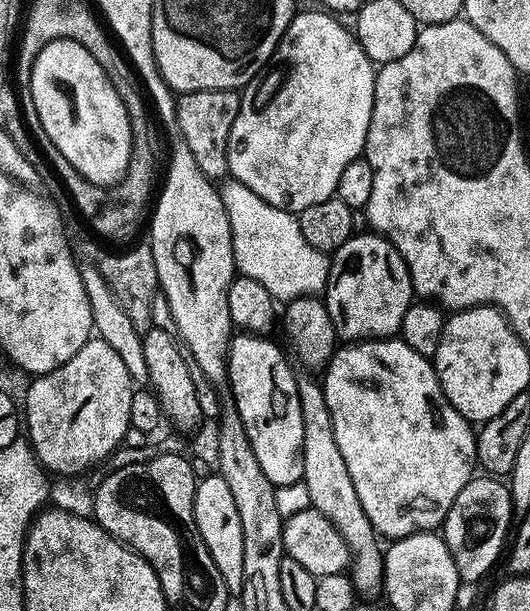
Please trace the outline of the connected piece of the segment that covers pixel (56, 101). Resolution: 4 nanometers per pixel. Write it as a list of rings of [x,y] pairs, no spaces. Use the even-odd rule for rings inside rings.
[[[52,41],[38,54],[29,86],[42,129],[46,130],[50,142],[74,166],[74,170],[78,170],[82,178],[101,184],[104,188],[119,184],[128,172],[128,163],[132,157],[132,127],[126,106],[118,90],[114,90],[107,68],[98,66],[98,58],[94,58],[94,54],[86,50],[86,46],[76,41]]]

